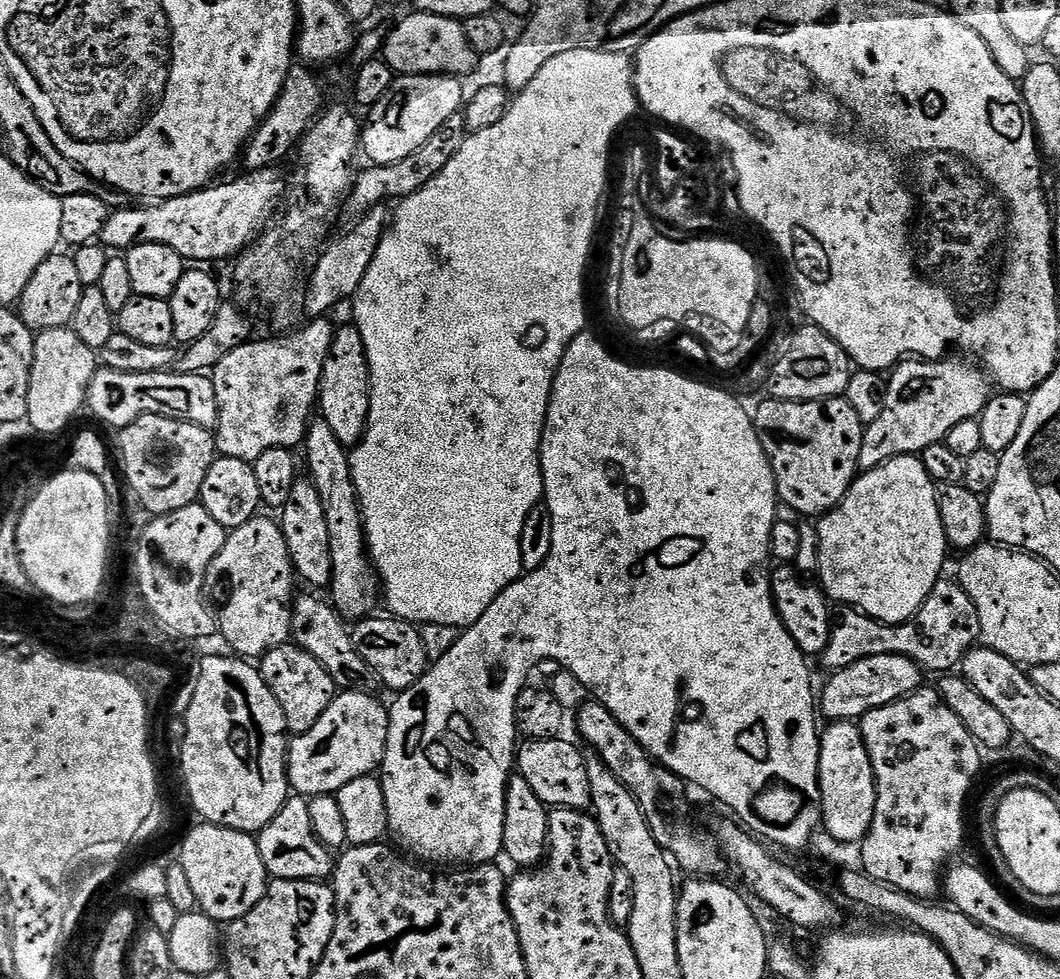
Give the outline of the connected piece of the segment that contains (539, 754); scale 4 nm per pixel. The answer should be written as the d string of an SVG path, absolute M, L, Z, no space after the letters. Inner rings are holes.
M565 738L555 740L525 739L519 745L514 761L515 771L534 789L534 794L543 804L552 808L589 807L592 799L592 787L588 781L588 761L585 753L580 753L570 741Z

